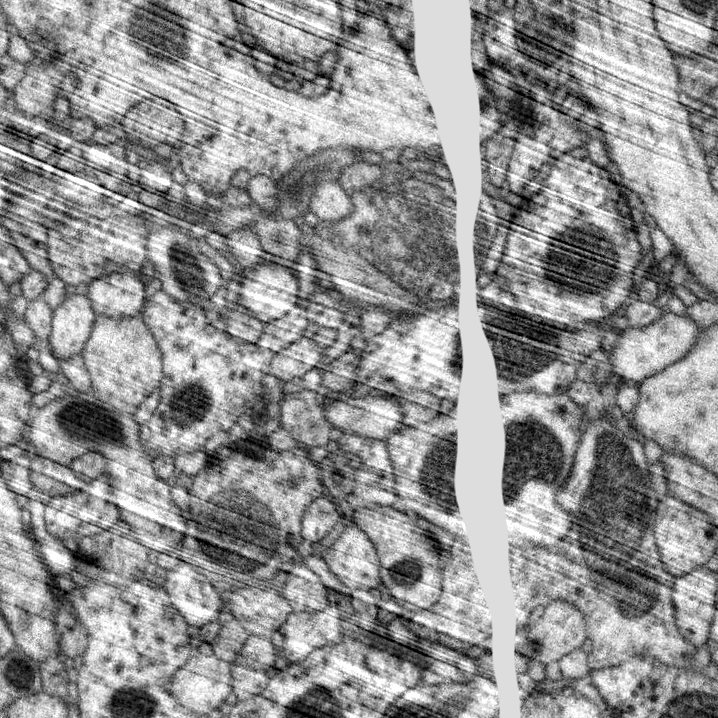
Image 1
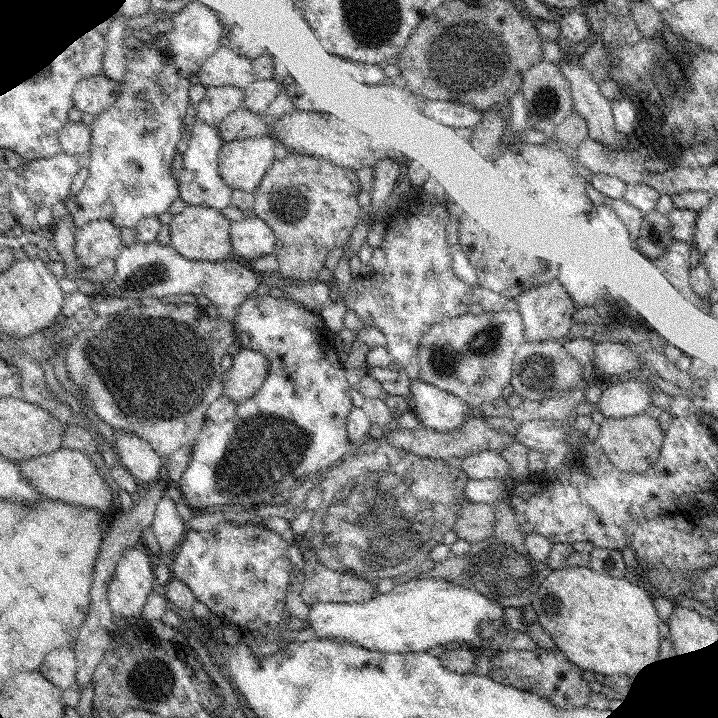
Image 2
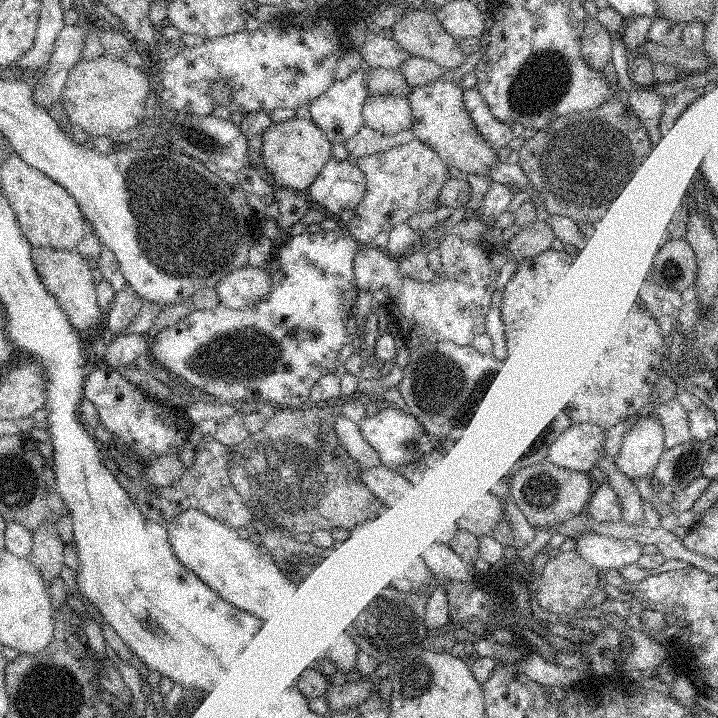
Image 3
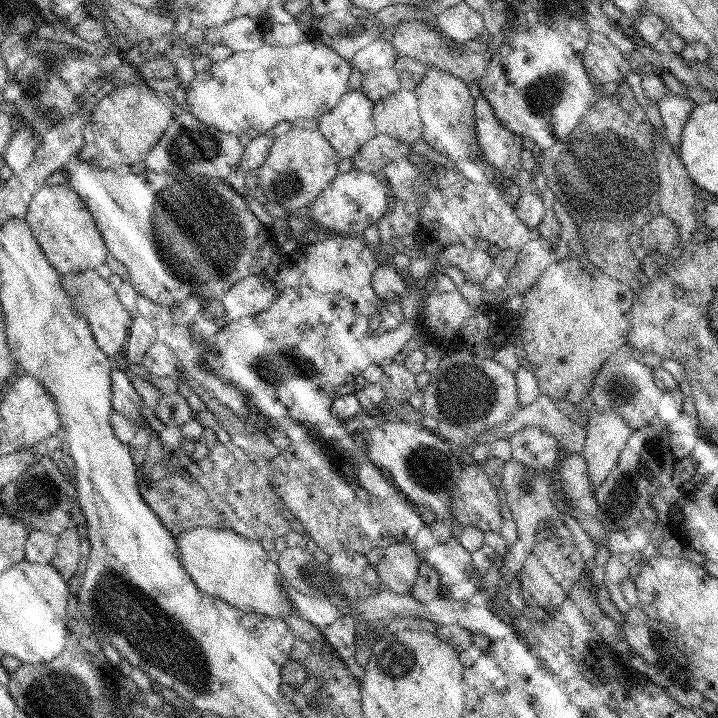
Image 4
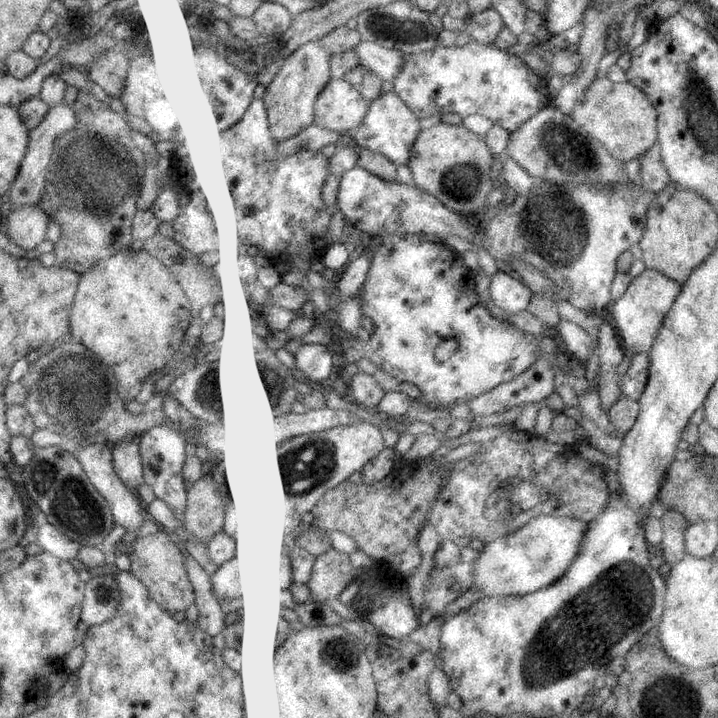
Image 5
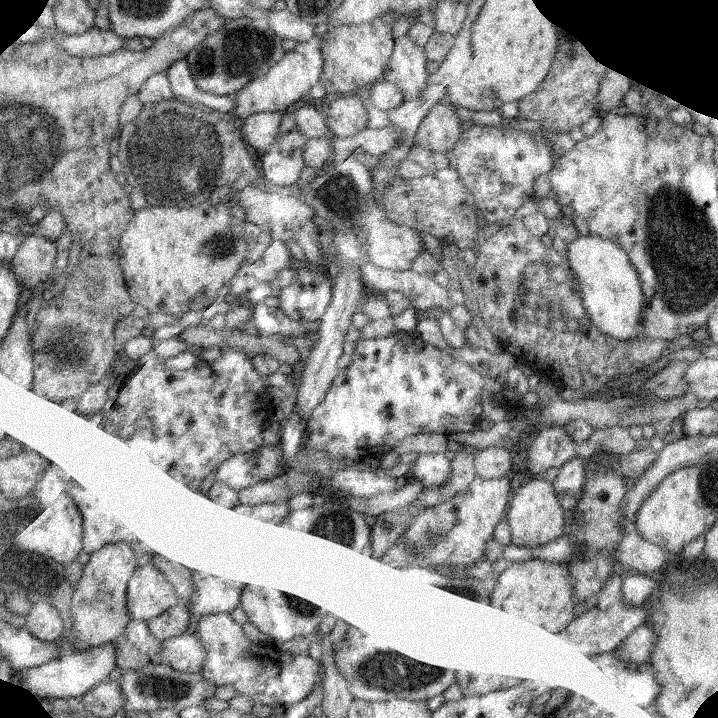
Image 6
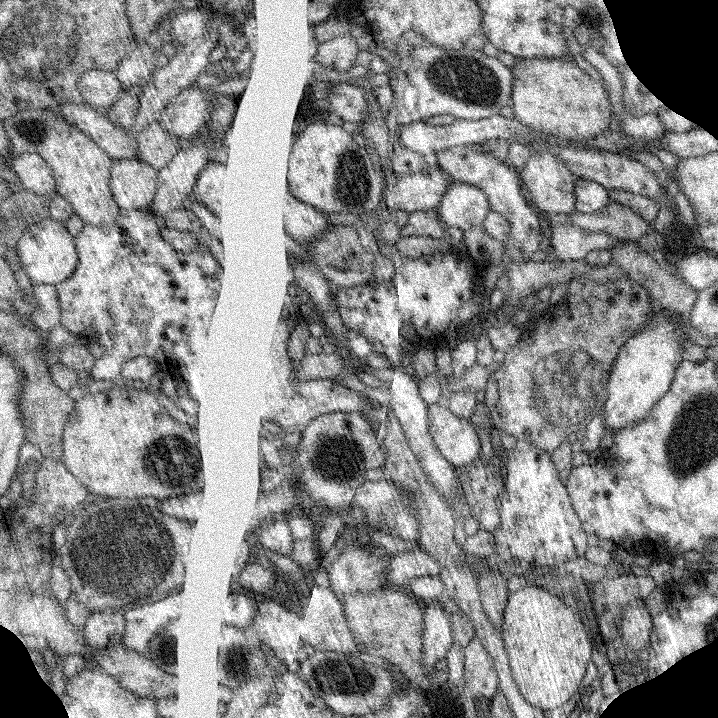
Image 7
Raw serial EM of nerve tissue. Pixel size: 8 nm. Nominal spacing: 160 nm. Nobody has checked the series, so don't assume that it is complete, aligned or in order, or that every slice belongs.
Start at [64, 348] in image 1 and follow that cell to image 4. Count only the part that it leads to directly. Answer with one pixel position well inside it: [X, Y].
[605, 435]

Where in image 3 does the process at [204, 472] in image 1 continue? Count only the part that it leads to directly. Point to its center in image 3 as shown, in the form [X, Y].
[406, 180]

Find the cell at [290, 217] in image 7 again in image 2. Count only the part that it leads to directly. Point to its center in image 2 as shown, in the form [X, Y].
[200, 184]

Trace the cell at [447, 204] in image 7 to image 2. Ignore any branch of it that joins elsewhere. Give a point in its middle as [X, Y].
[250, 369]

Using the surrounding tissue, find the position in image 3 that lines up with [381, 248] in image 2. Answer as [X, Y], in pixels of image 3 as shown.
[443, 256]

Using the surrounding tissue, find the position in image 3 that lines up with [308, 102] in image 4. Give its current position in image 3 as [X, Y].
[296, 92]

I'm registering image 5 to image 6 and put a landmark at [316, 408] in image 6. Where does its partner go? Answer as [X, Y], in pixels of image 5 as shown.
[377, 273]

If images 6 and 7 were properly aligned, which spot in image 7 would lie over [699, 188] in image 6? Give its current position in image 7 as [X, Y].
[716, 495]

